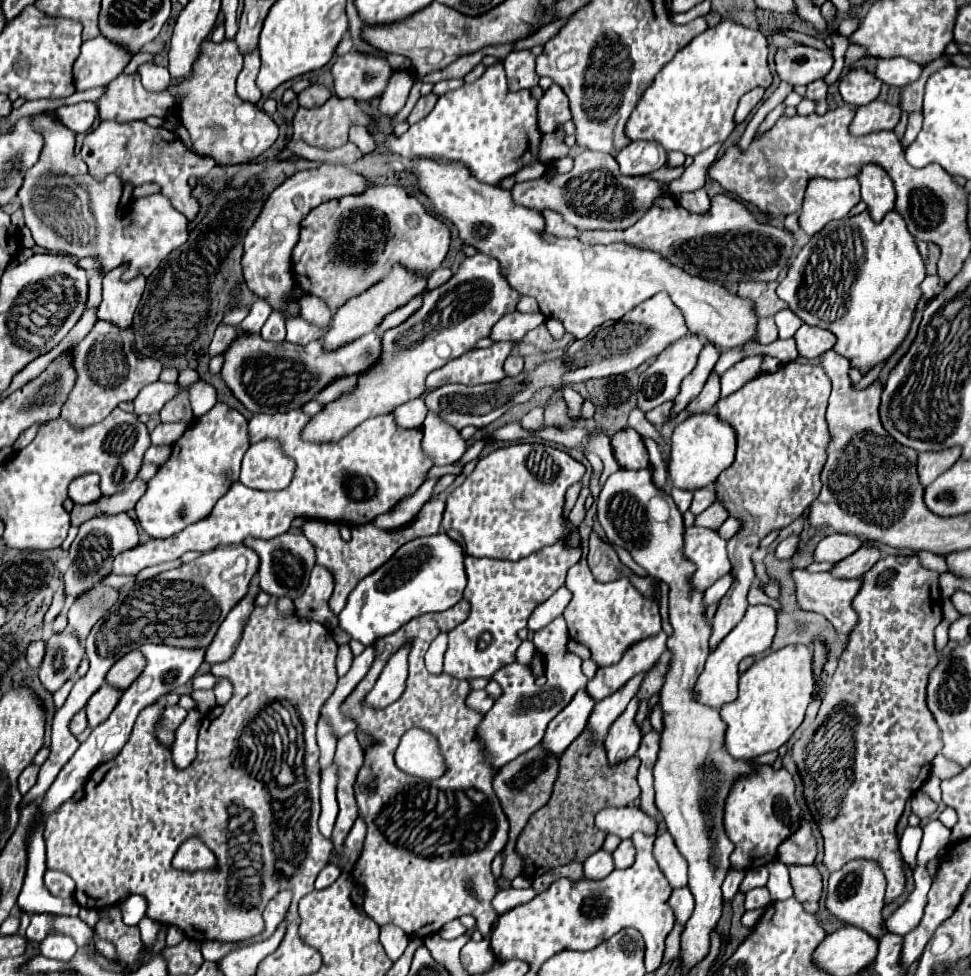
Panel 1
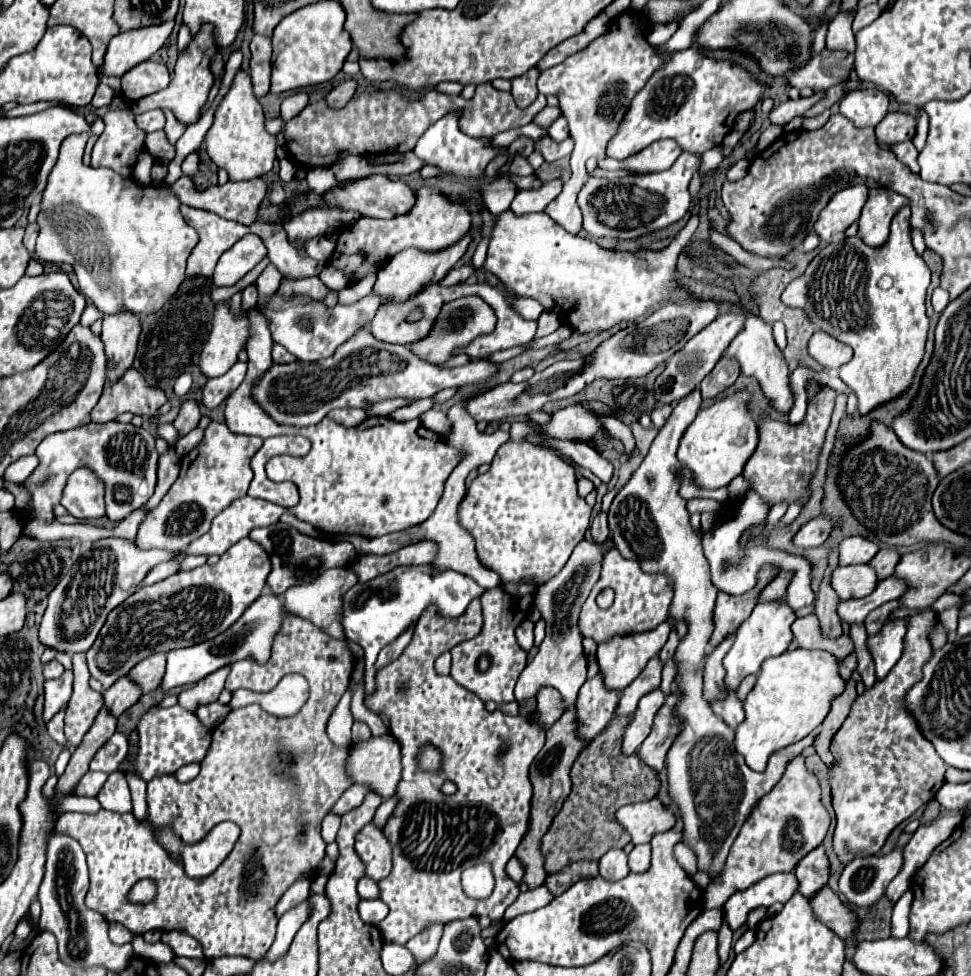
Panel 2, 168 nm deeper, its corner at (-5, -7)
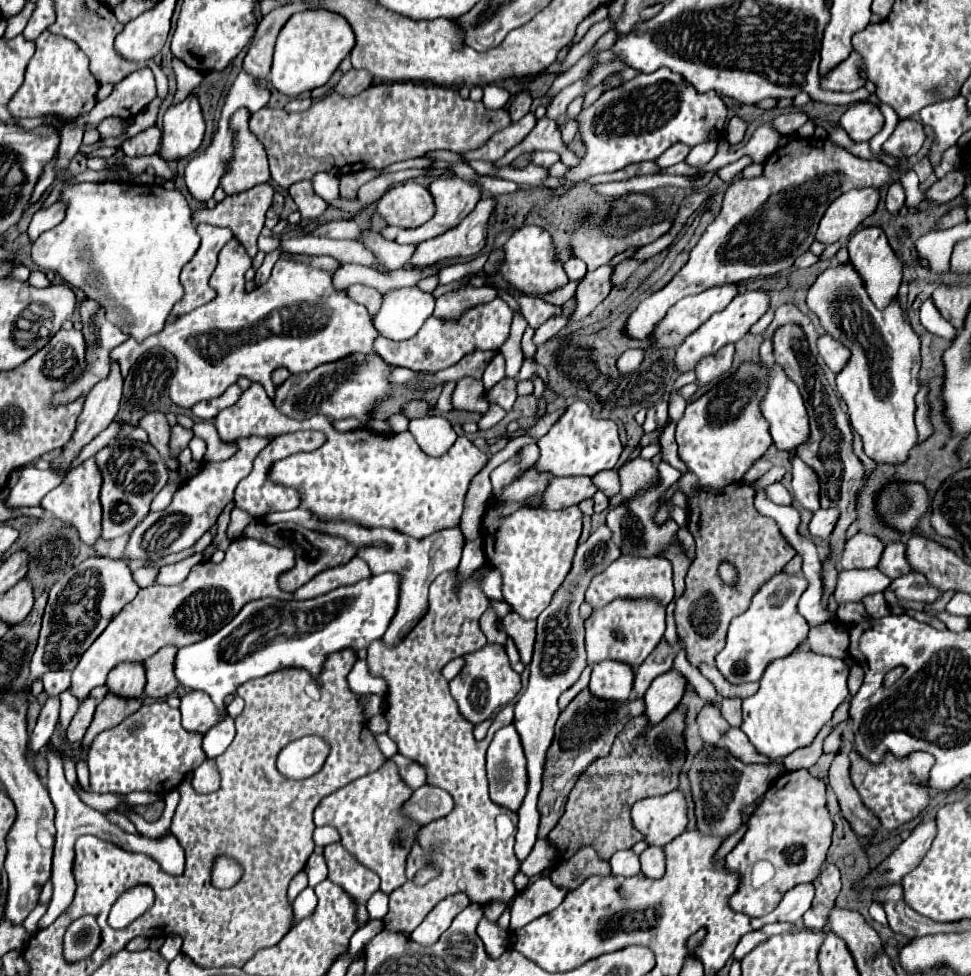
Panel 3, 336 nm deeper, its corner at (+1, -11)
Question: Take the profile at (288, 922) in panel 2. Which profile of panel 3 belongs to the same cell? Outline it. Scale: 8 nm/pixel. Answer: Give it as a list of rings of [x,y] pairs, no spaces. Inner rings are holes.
[[[307,887],[293,901],[293,921],[291,921],[291,925],[297,925],[299,921],[311,917],[313,911],[315,911],[315,907],[317,907],[317,895],[315,895],[315,891],[311,887]]]

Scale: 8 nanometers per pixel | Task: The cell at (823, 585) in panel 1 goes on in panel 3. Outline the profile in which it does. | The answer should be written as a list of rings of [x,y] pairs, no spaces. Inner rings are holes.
[[[907,573],[903,577],[897,577],[891,581],[891,585],[887,589],[891,589],[895,593],[895,597],[903,603],[907,603],[907,601],[933,603],[941,595],[919,573]]]

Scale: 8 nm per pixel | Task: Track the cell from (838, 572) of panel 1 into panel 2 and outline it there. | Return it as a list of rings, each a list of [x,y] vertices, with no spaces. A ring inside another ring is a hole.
[[[883,547],[879,549],[879,553],[869,561],[869,565],[879,573],[881,579],[887,579],[895,573],[895,567],[899,563],[899,553],[895,549],[889,549],[889,547]]]

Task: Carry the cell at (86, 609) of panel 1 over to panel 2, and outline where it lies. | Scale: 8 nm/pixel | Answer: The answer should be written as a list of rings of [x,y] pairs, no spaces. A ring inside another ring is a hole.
[[[83,653],[73,655],[73,695],[65,709],[65,737],[71,745],[79,745],[83,735],[93,725],[99,709],[103,707],[103,695],[89,687],[89,669]]]

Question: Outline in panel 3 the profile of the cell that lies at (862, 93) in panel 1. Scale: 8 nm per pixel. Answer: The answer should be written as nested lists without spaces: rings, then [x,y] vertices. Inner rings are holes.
[[[853,103],[841,115],[841,127],[853,141],[869,141],[883,127],[883,113],[873,103]]]

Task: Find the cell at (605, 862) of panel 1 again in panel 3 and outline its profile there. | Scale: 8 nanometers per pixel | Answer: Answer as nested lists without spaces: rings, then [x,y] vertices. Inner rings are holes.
[[[617,851],[609,859],[609,865],[611,865],[611,873],[621,875],[621,877],[633,877],[641,871],[639,857],[633,851]]]

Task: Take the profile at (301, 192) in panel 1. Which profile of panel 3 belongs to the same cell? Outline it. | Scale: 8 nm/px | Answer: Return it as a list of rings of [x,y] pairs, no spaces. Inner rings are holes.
[[[407,181],[391,187],[377,201],[377,215],[387,225],[417,227],[423,225],[433,215],[433,201],[423,185]],[[421,201],[423,201],[423,211],[421,211]]]

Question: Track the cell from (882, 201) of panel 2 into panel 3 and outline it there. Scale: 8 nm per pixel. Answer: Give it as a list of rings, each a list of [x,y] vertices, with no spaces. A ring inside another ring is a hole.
[[[861,227],[855,235],[851,235],[849,239],[849,259],[853,259],[855,269],[859,269],[867,293],[873,299],[873,303],[877,305],[877,309],[885,309],[889,305],[889,301],[897,295],[899,285],[901,285],[901,261],[897,259],[897,255],[893,253],[893,249],[887,243],[885,231],[881,227]]]

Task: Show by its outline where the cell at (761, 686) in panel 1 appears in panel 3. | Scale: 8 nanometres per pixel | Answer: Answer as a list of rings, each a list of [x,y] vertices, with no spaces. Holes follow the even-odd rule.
[[[801,649],[769,663],[759,681],[759,691],[743,699],[741,729],[749,743],[769,761],[783,759],[791,751],[809,745],[819,729],[833,717],[839,703],[849,695],[847,675],[849,671],[843,659]]]

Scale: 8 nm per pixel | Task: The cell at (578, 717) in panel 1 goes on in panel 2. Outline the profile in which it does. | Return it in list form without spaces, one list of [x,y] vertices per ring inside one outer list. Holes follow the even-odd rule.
[[[597,673],[593,679],[587,679],[577,697],[577,717],[579,733],[587,741],[597,737],[607,723],[615,717],[619,705],[619,691],[611,691],[603,683],[603,673]]]

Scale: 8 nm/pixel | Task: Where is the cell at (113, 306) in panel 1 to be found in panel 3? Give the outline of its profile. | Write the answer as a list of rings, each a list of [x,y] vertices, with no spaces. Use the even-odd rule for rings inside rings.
[[[111,361],[109,375],[101,379],[85,399],[85,409],[77,421],[73,439],[69,441],[69,445],[65,445],[63,455],[51,461],[51,467],[67,469],[73,457],[81,451],[81,447],[87,445],[115,419],[121,405],[121,393],[123,393],[123,375],[119,371],[119,363]]]

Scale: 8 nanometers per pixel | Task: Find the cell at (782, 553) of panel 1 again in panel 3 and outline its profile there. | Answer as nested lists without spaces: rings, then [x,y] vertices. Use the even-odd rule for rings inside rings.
[[[819,509],[811,523],[809,523],[809,535],[815,539],[827,539],[833,531],[833,525],[837,523],[837,511],[835,509]]]

